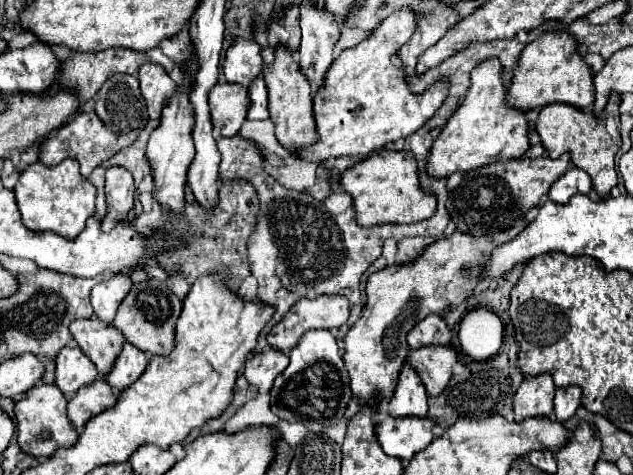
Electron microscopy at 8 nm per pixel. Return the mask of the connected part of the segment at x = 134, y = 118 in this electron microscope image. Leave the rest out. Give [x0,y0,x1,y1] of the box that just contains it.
[38,75,148,177]

